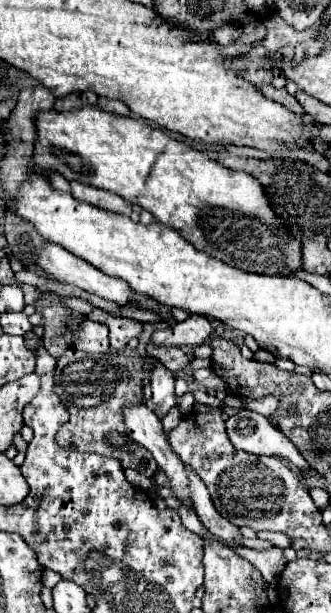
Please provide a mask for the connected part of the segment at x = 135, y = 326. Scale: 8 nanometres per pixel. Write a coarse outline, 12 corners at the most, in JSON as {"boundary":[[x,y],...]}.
{"boundary":[[94,308],[88,320],[110,330],[110,346],[122,352],[144,324]]}

